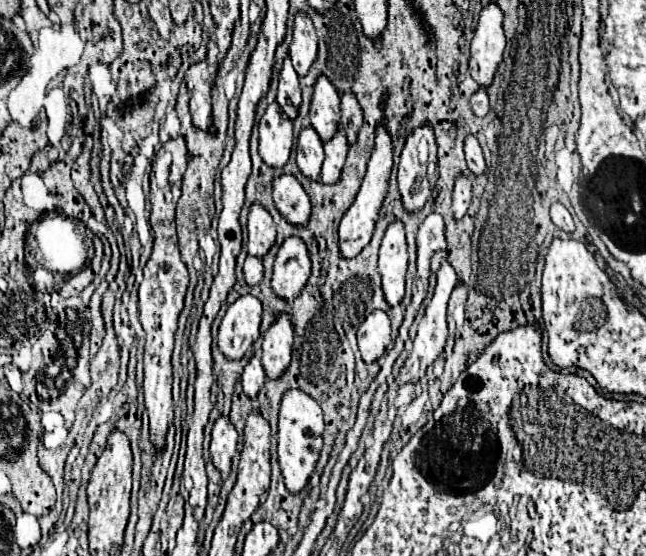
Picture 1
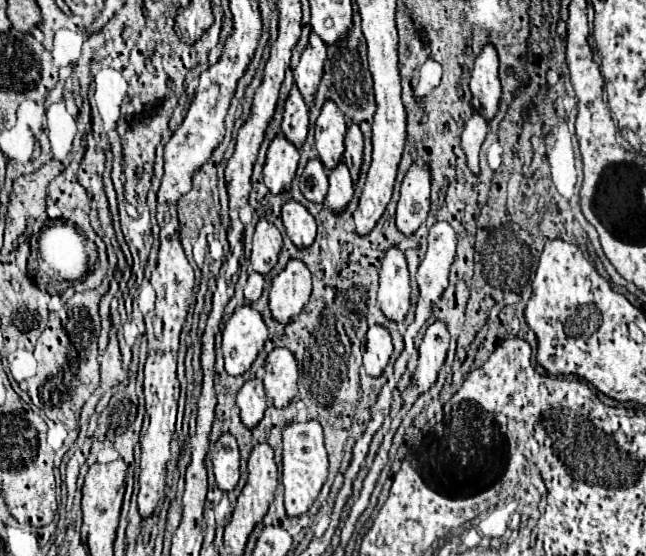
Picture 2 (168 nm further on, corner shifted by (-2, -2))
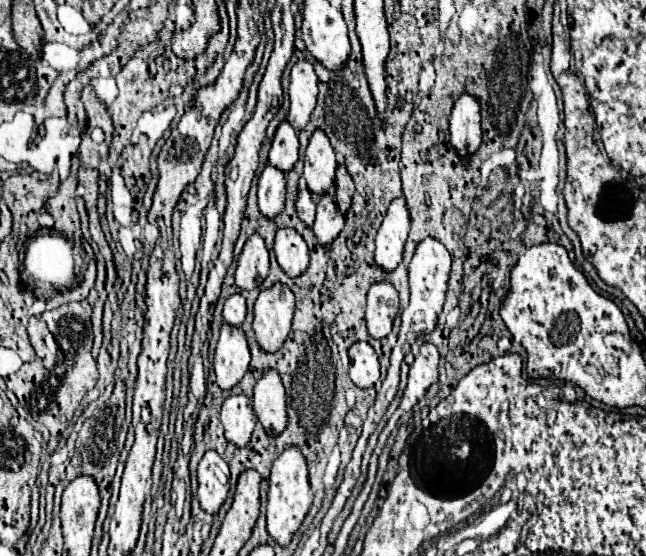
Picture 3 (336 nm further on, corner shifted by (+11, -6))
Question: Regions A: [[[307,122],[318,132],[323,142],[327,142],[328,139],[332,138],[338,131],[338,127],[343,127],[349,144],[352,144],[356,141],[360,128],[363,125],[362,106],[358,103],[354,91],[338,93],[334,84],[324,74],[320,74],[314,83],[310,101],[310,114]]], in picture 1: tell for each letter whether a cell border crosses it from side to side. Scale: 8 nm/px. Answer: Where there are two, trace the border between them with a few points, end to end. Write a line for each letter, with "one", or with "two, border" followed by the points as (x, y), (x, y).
A: two, border (339, 93), (340, 110), (339, 126)

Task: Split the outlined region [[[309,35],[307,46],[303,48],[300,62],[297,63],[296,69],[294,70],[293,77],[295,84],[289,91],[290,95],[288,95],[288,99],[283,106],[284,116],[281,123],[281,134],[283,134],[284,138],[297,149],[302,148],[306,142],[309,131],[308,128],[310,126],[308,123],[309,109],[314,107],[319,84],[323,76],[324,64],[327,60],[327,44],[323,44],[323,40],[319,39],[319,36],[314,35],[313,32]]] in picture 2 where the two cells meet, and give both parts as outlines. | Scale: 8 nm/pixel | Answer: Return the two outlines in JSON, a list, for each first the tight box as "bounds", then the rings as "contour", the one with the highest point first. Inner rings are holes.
[{"bounds":[293,32,327,109],"contour":[[[313,32],[309,35],[307,46],[301,52],[300,62],[297,63],[293,77],[294,85],[302,94],[303,103],[312,109],[327,60],[327,44],[323,44],[323,40]]]},{"bounds":[281,85,309,149],"contour":[[[293,85],[283,106],[281,134],[297,149],[302,148],[308,136],[309,108],[303,103],[302,94]]]}]

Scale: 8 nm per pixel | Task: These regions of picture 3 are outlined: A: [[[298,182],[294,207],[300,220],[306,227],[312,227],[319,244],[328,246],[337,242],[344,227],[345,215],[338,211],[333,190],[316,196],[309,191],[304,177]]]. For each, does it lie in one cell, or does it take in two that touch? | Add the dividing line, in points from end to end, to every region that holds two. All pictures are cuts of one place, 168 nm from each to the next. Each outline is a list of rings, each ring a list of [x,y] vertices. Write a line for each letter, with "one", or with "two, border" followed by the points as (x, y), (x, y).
A: two, border (317, 196), (315, 212), (312, 227)

